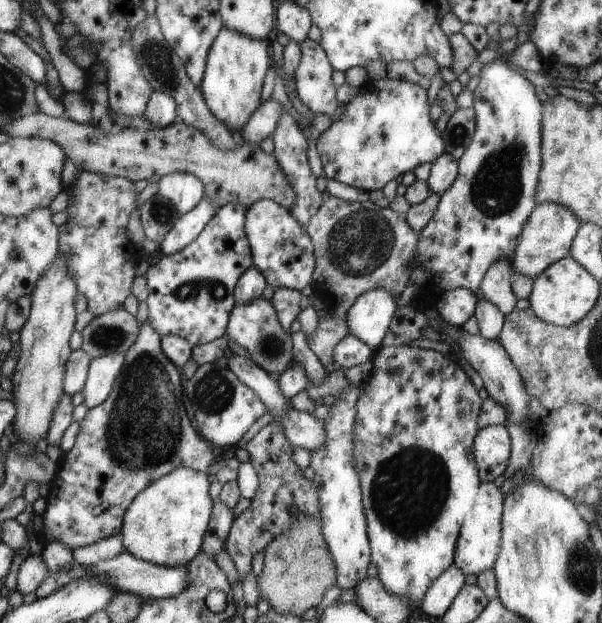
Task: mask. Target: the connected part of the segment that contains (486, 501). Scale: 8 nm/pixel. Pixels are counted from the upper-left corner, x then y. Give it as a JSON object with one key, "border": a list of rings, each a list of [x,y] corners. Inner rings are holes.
{"border":[[[484,482],[480,485],[473,508],[465,515],[457,541],[454,563],[463,574],[475,574],[478,577],[481,572],[493,569],[503,544],[503,514],[501,490],[493,482]]]}

